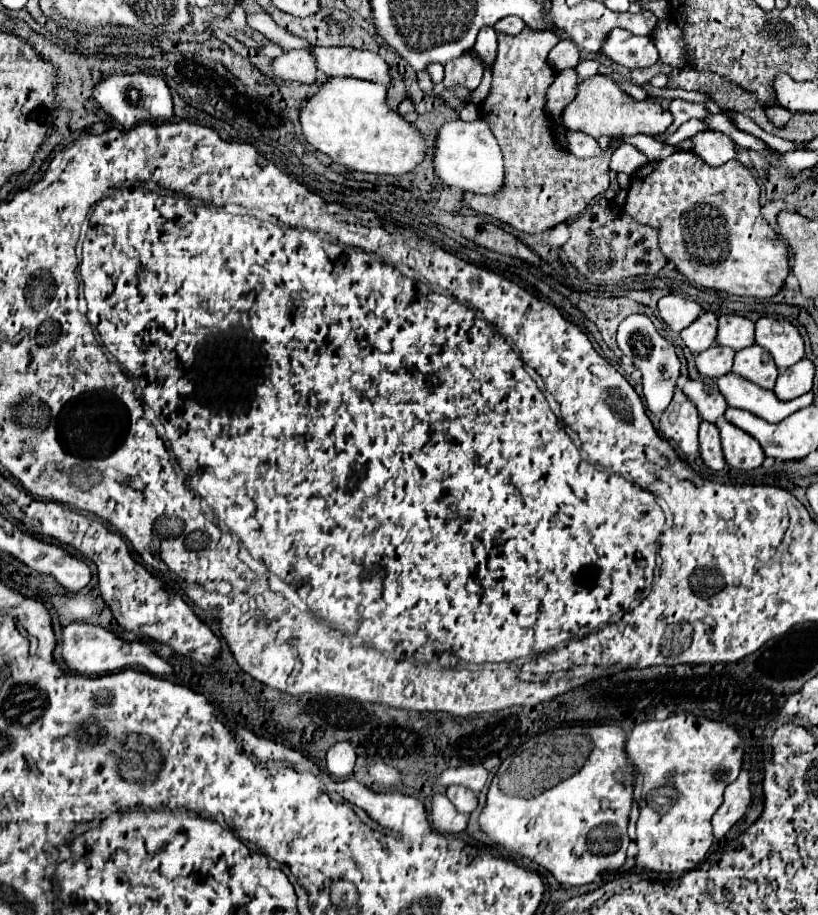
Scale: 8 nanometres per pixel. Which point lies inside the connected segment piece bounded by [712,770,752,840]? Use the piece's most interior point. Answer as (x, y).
(737, 797)

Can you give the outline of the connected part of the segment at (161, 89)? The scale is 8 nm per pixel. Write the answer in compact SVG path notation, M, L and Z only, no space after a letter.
M110 74L100 80L92 90L100 108L120 122L126 130L144 120L168 120L172 118L172 96L168 84L160 76L150 74Z

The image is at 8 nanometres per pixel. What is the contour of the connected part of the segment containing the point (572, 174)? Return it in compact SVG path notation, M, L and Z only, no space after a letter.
M524 28L524 32L518 36L498 34L498 58L494 62L492 88L490 88L488 98L480 104L480 110L482 110L482 118L486 118L486 122L490 124L490 128L502 148L504 168L506 168L506 188L494 196L478 196L478 194L470 194L470 192L464 194L464 204L468 208L472 208L480 214L488 214L488 216L492 216L500 222L506 222L512 228L516 228L520 232L528 232L528 234L540 234L544 230L554 228L556 224L568 222L570 218L578 216L590 204L592 198L596 198L598 194L608 190L608 186L610 186L608 164L610 164L612 150L618 146L619 142L635 146L648 158L648 161L662 160L662 158L668 158L670 154L674 154L674 146L668 146L646 134L636 134L634 138L612 138L608 150L596 158L576 158L568 148L554 146L554 134L550 134L550 130L554 130L554 124L546 112L546 92L556 78L556 70L548 64L548 52L558 44L558 40L560 38L552 32L532 32L528 28Z

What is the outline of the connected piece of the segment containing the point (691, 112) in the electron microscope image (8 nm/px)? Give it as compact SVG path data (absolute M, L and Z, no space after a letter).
M680 98L673 99L668 106L668 110L672 112L674 116L674 122L672 126L664 132L664 136L670 136L678 126L684 124L684 122L696 118L698 120L704 120L708 116L708 110L702 102L688 102L688 100L683 100Z

